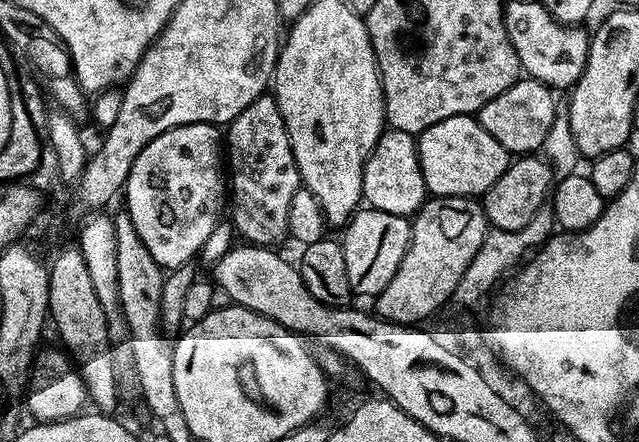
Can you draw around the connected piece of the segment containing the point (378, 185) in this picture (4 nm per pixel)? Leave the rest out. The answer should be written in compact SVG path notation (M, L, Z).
M385 130L380 133L374 150L364 164L362 186L367 207L407 217L420 211L420 205L426 199L426 189L416 153L416 141L417 137L411 132Z

